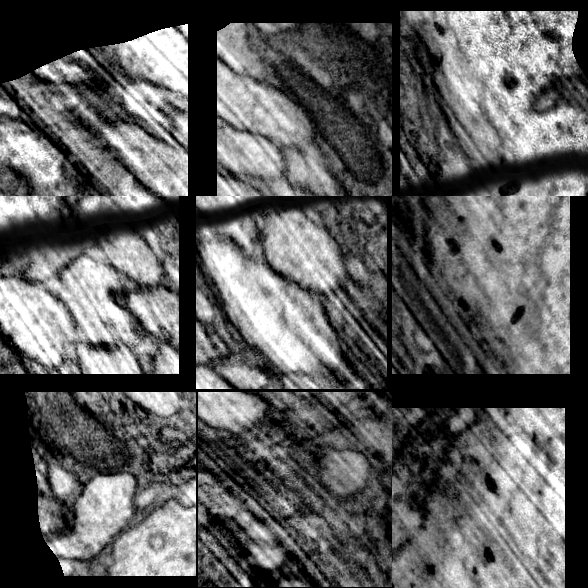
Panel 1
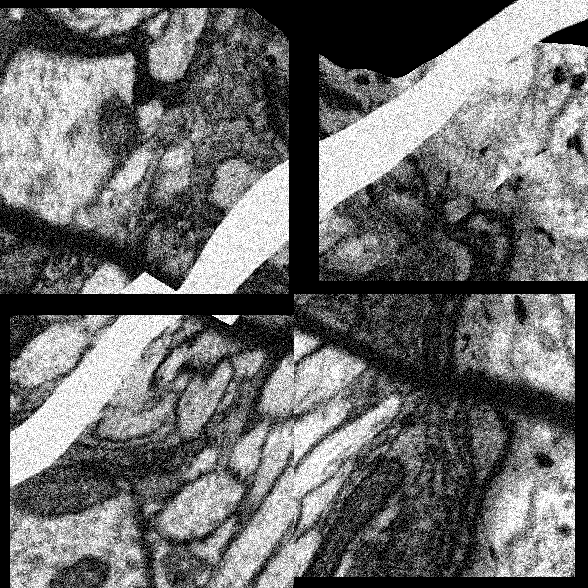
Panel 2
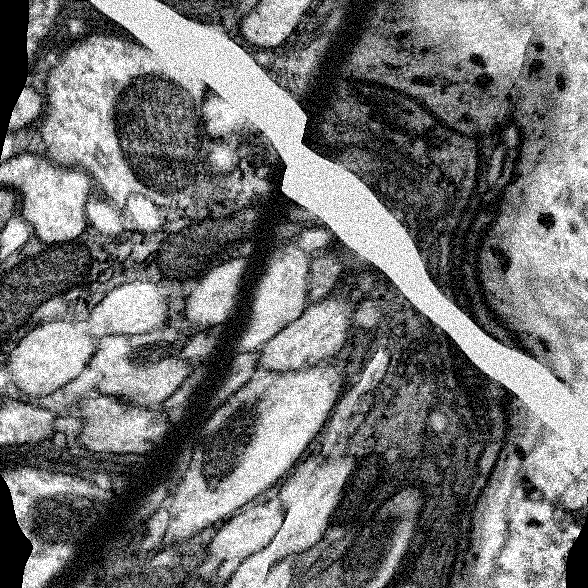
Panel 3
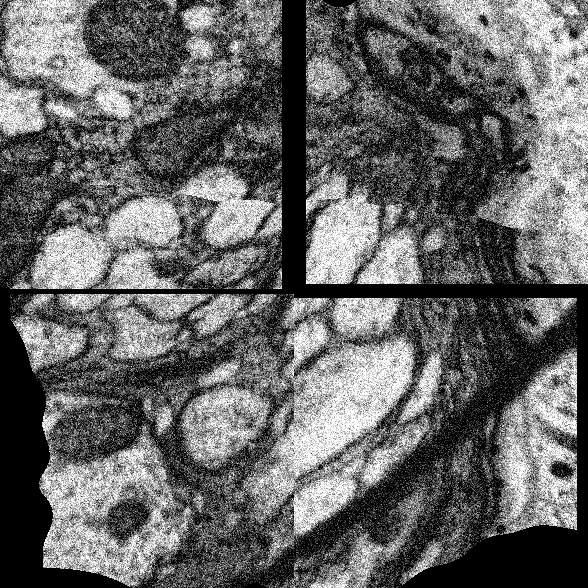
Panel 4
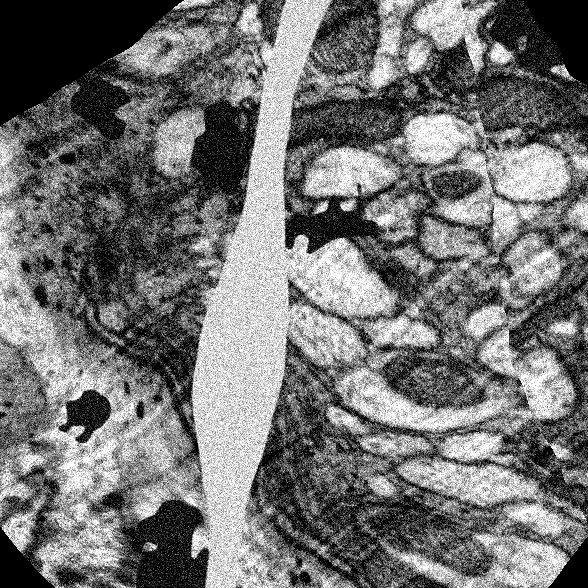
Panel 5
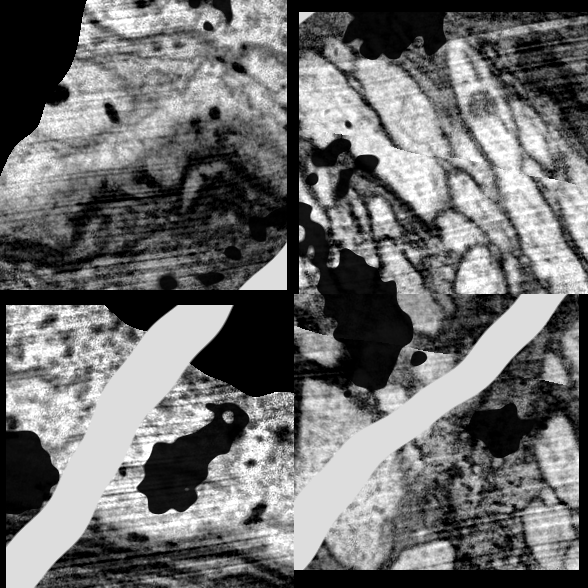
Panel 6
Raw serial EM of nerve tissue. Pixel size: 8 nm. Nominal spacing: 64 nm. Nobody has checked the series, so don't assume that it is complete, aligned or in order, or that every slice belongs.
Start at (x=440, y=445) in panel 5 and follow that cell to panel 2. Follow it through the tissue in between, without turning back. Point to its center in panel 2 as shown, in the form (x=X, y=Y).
(x=287, y=567)

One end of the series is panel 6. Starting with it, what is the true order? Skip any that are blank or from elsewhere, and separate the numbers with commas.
6, 2, 1, 4, 3, 5

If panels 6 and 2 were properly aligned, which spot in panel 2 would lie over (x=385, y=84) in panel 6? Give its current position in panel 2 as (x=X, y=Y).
(x=339, y=365)

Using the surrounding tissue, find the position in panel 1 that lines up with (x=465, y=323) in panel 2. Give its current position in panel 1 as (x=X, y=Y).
(x=434, y=292)

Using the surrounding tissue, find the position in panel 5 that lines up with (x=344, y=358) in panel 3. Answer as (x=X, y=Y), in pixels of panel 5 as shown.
(x=329, y=381)

